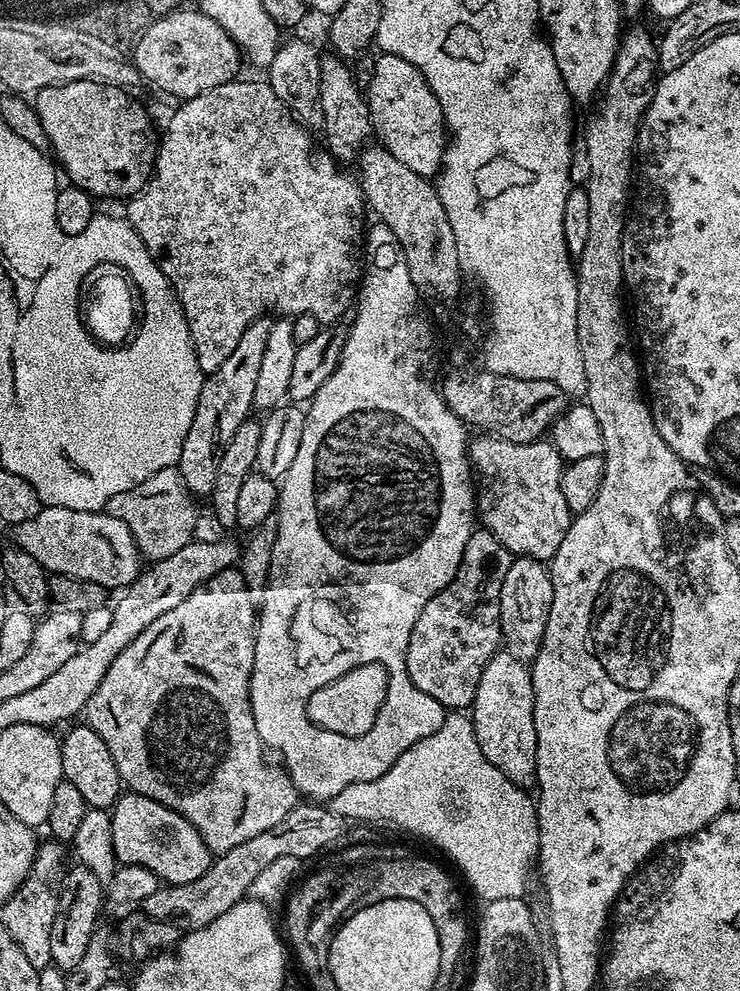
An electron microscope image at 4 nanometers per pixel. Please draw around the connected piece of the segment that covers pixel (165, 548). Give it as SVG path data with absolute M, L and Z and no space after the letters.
M173 466L158 470L158 474L146 478L146 482L110 498L107 511L130 526L130 534L134 534L141 557L155 562L178 554L182 546L192 543L192 531L196 528L196 508L192 503L194 497L180 476L179 467Z

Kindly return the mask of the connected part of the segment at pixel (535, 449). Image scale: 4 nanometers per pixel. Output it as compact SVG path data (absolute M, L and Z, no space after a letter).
M480 434L470 444L470 459L478 477L478 516L483 527L493 532L500 544L516 556L530 556L541 562L551 561L562 538L570 530L574 512L569 505L562 488L562 476L566 469L566 460L552 442L541 438L529 444L515 444L497 434Z

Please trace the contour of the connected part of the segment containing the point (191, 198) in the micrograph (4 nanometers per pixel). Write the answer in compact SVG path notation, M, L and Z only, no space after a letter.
M237 78L227 84L218 86L217 88L211 88L206 90L202 94L197 96L191 96L190 99L183 101L179 105L181 108L173 114L168 120L168 129L164 132L164 140L159 141L158 151L156 153L156 173L154 178L145 184L142 191L136 193L127 201L128 213L126 213L127 219L130 221L133 228L136 229L136 233L142 238L142 242L148 247L148 253L156 259L156 265L162 270L162 274L166 274L166 278L172 284L172 290L176 294L177 300L180 301L180 309L184 312L184 317L188 319L188 328L192 331L192 340L196 345L197 356L200 359L200 365L204 369L205 373L213 372L218 366L222 366L222 362L226 362L226 358L230 358L230 354L234 354L234 348L238 346L238 340L242 338L244 331L252 325L256 320L261 319L265 314L272 314L268 312L280 312L276 314L283 314L288 318L295 318L298 316L313 316L320 321L321 325L332 326L344 311L353 307L354 301L358 296L358 285L362 280L362 271L360 272L360 264L362 268L362 256L360 260L360 247L364 244L364 212L366 213L366 203L361 188L359 179L355 175L347 176L343 172L341 165L337 163L335 159L327 151L316 152L312 156L312 140L308 137L308 132L303 128L301 121L297 119L295 115L290 111L288 105L283 104L278 98L278 94L274 94L272 87L266 82L260 84L256 80L243 80L243 78Z

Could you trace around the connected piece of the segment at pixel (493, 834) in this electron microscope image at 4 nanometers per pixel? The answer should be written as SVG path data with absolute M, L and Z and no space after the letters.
M452 710L445 715L442 726L438 731L430 734L430 738L410 746L410 750L406 750L406 754L402 754L402 758L398 758L398 762L394 762L394 766L390 766L390 770L386 770L386 774L382 774L382 778L374 778L370 782L358 782L346 786L339 794L332 797L330 807L332 811L344 817L345 821L348 822L367 822L372 826L393 824L394 827L405 828L406 831L413 832L414 835L421 836L424 840L433 840L460 867L461 874L468 879L469 886L481 896L481 901L487 902L498 898L514 898L515 896L523 897L525 895L524 887L528 884L528 871L531 868L533 871L534 861L537 859L540 850L540 831L536 821L536 805L533 797L530 798L528 795L529 793L525 789L520 788L514 782L510 782L510 778L506 778L506 774L502 774L502 770L498 770L498 766L494 766L486 758L486 754L482 754L471 719L463 711Z

